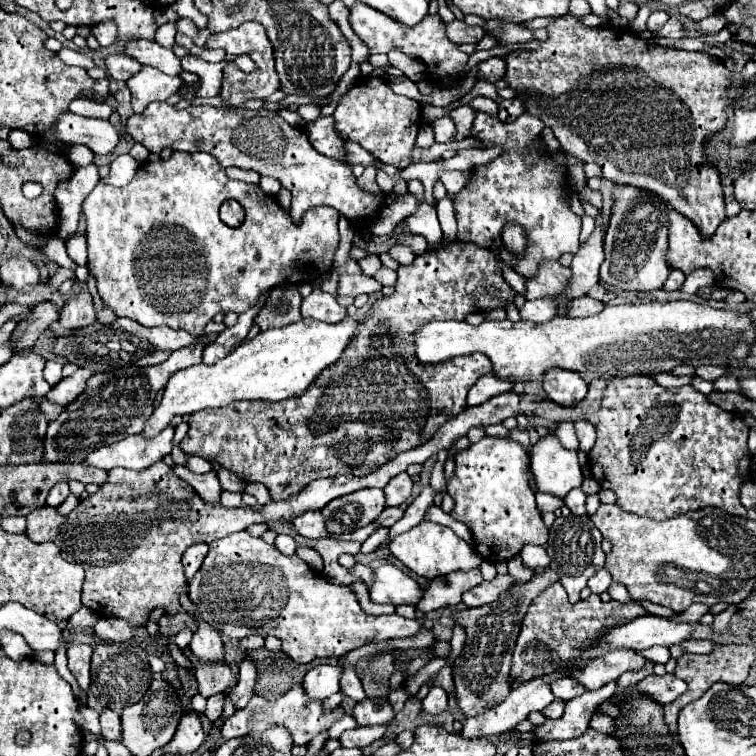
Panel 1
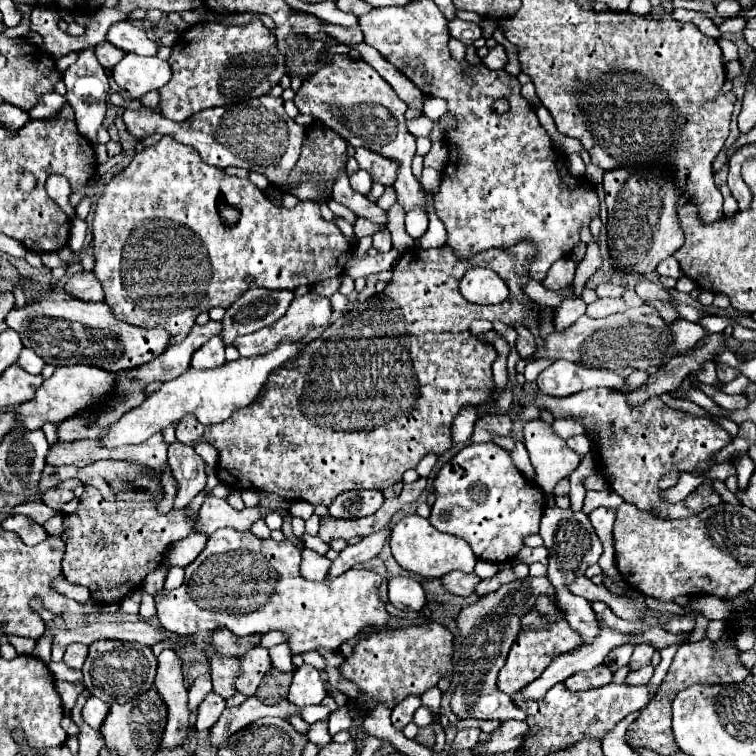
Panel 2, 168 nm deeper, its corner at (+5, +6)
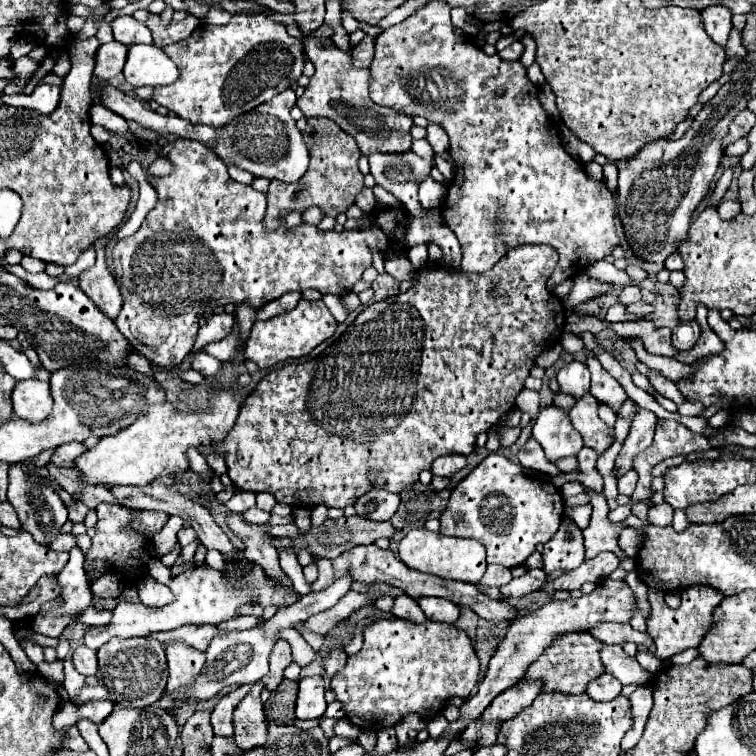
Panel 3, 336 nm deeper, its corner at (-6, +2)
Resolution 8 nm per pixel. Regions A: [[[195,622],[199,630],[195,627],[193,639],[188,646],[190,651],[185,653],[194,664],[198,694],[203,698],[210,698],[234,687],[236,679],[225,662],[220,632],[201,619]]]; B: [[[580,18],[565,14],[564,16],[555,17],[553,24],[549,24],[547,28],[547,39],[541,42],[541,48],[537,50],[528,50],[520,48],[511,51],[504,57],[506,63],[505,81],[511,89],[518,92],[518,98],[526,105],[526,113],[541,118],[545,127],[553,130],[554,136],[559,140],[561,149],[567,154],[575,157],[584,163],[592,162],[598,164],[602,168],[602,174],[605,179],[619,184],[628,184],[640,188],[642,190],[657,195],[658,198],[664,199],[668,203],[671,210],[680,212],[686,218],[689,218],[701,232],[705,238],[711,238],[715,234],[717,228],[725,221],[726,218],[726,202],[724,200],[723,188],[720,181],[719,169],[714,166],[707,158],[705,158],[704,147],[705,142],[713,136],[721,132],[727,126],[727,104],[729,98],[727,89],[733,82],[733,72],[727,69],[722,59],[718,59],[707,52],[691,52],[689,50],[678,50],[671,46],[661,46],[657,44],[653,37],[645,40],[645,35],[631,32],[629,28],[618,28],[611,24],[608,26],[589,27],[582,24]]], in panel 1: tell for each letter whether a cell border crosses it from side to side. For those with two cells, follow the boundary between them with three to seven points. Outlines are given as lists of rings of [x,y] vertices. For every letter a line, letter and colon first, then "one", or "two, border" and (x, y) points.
A: two, border (188, 652), (205, 662), (224, 662)
B: one

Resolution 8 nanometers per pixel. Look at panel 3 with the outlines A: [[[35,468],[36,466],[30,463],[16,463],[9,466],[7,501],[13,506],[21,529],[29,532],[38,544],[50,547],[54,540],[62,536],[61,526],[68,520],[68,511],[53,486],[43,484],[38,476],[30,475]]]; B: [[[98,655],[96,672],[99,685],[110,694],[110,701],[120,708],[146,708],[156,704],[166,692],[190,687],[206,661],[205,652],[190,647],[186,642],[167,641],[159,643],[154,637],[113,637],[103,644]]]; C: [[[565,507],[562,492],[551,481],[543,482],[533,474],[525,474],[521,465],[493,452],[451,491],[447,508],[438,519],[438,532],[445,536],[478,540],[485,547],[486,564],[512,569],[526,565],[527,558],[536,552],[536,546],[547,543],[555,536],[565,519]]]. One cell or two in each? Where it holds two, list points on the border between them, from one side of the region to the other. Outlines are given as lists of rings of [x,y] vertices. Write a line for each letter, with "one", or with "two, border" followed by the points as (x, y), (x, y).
A: one
B: two, border (164, 644), (163, 649), (167, 666), (166, 690)
C: one

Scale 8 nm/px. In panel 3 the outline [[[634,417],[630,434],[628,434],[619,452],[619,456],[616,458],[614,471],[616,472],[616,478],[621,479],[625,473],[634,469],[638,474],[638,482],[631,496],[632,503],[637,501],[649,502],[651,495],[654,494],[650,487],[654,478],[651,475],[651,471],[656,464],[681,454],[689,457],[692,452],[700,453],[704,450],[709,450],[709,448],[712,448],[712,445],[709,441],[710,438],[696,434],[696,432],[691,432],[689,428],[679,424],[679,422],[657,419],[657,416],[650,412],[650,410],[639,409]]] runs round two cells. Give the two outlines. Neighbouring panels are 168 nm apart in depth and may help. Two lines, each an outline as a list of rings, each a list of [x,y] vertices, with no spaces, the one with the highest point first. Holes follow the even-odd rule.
[[[639,409],[634,417],[630,434],[624,441],[614,465],[614,471],[618,479],[621,479],[625,473],[633,469],[635,456],[646,450],[653,442],[654,431],[658,421],[657,416],[650,410]]]
[[[658,419],[653,442],[646,450],[637,454],[633,460],[633,469],[638,474],[638,482],[631,496],[632,503],[649,502],[651,495],[652,469],[659,462],[672,456],[689,455],[712,448],[707,438],[673,420]]]

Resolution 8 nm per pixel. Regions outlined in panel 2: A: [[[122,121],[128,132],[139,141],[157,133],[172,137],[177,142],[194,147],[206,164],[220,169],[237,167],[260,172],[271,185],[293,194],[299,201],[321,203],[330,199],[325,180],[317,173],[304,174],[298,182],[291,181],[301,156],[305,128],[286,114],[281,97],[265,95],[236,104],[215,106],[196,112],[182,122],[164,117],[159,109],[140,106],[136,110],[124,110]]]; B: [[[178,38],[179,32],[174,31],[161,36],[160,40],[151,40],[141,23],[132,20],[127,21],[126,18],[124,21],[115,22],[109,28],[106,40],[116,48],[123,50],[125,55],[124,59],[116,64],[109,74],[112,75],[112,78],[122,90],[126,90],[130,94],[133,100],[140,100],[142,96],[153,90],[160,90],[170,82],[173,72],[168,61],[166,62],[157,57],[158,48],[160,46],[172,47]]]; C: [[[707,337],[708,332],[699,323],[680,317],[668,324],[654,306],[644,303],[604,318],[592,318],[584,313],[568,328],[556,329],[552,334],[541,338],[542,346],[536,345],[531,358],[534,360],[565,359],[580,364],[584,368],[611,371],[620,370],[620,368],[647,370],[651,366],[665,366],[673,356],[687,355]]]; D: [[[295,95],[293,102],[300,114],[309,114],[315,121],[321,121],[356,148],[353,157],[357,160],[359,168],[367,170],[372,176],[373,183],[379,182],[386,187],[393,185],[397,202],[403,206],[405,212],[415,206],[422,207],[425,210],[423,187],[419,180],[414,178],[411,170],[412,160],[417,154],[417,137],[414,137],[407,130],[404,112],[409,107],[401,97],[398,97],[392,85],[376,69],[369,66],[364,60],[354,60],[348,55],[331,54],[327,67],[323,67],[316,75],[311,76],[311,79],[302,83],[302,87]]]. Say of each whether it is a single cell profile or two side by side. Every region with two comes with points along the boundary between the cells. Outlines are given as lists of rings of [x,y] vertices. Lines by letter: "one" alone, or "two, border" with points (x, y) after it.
A: one
B: two, border (125, 53), (132, 51), (142, 55), (156, 56)
C: one
D: two, border (356, 148), (363, 146), (392, 159), (398, 166), (393, 185)

